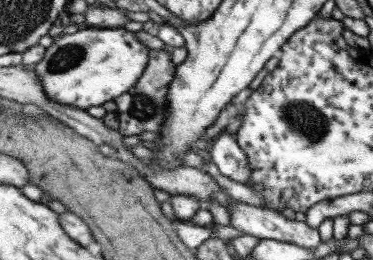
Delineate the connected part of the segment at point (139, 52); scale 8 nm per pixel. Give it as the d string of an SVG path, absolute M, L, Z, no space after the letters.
M86 28L55 38L46 48L43 60L34 64L33 68L49 100L86 110L129 92L145 71L149 50L136 40L134 33L125 28Z

